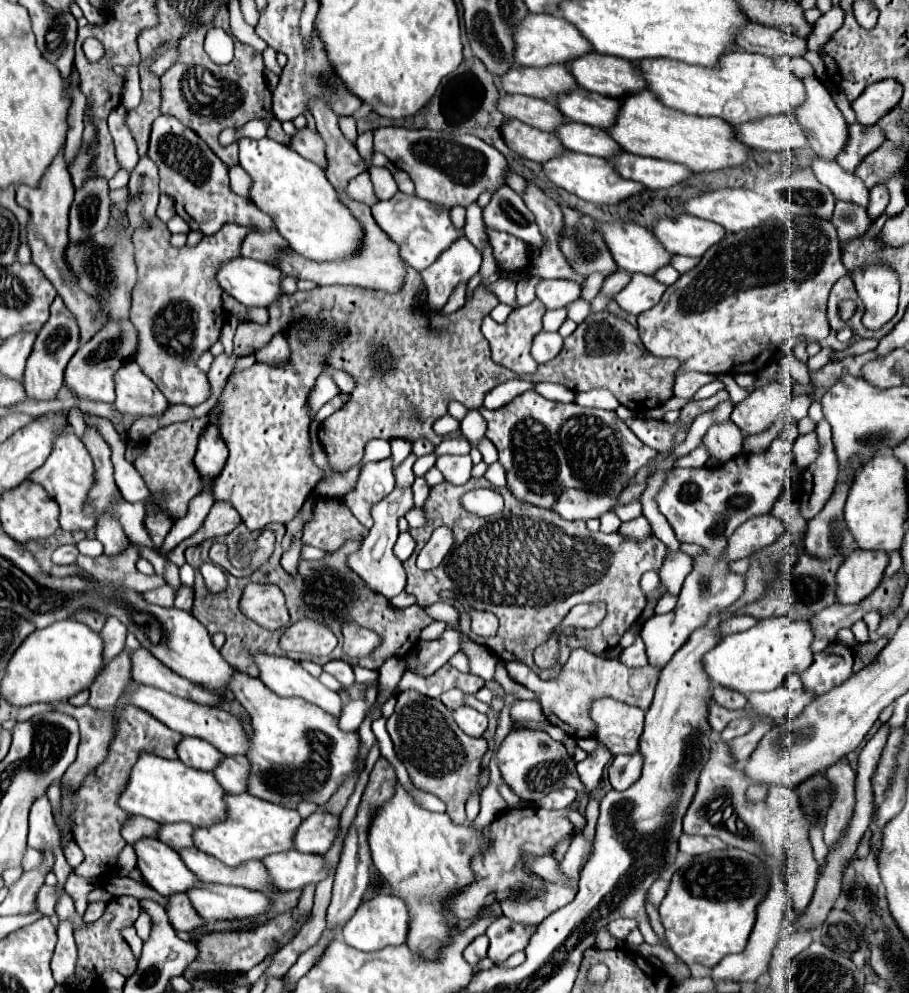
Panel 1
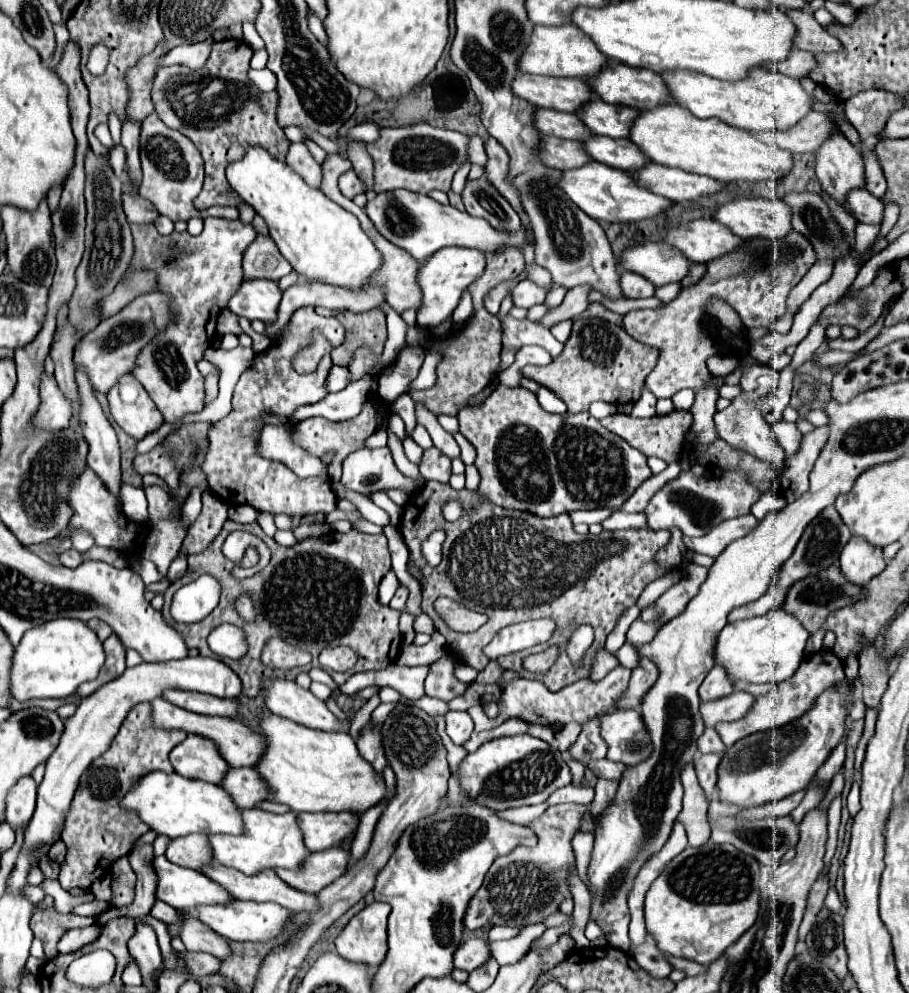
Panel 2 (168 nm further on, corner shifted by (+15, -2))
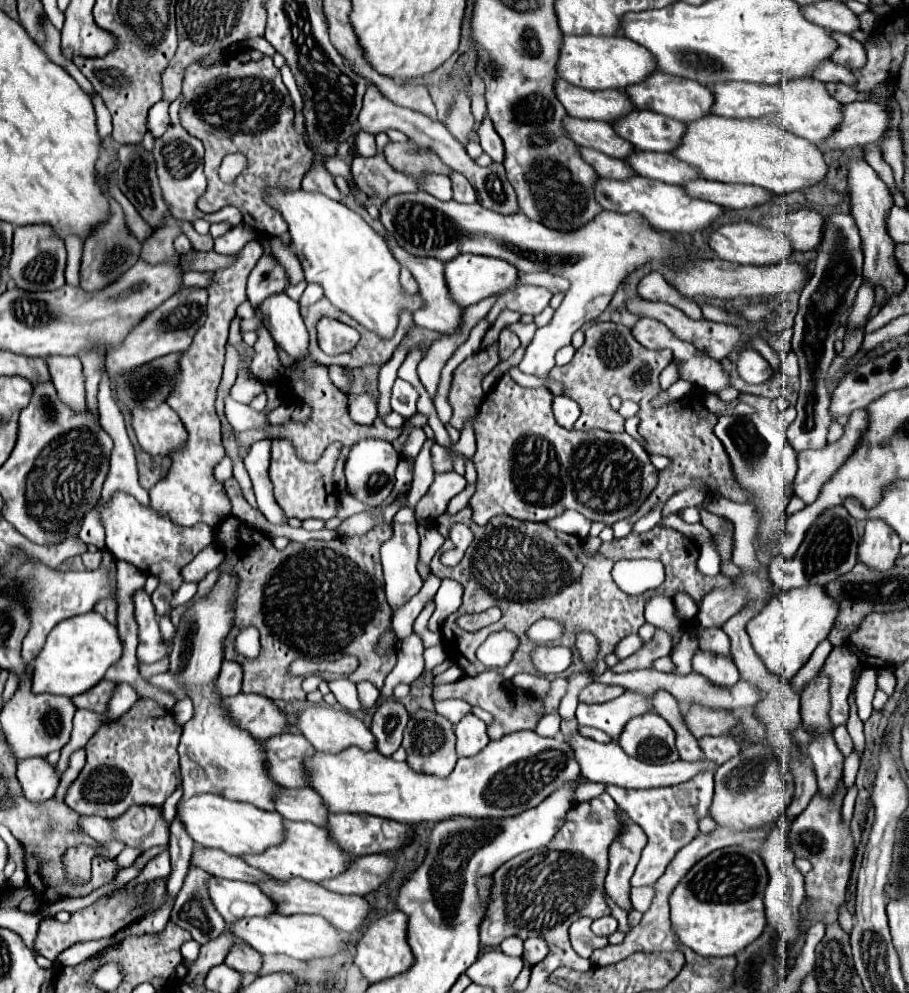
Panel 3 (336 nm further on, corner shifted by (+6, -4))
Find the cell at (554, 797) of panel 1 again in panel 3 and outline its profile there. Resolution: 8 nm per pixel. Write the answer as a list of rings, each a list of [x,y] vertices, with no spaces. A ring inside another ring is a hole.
[[[698,774],[698,778],[692,778],[690,782],[670,788],[634,790],[622,786],[608,786],[606,792],[610,792],[620,810],[624,810],[648,836],[648,844],[642,850],[642,858],[630,880],[634,886],[648,886],[654,884],[664,874],[674,854],[696,838],[698,820],[708,816],[708,808],[714,796],[714,774]]]

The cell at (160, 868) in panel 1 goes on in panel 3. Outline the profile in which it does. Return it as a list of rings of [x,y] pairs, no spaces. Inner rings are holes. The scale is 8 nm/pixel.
[[[210,878],[208,892],[216,910],[226,922],[236,922],[250,916],[270,916],[278,912],[276,902],[256,884]]]

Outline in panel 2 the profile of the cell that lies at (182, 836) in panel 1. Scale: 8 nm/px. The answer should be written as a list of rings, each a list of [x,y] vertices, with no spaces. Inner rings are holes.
[[[189,834],[189,836],[173,838],[167,846],[165,856],[173,864],[193,868],[193,870],[201,868],[201,864],[211,864],[207,836],[201,836],[201,834]]]

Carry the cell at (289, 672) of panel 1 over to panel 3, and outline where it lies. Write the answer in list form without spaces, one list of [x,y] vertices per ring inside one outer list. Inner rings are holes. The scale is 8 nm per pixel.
[[[310,704],[306,710],[302,710],[298,714],[298,728],[302,732],[302,736],[316,748],[316,750],[324,750],[330,754],[338,754],[350,746],[356,746],[360,750],[376,750],[374,746],[374,734],[364,726],[362,720],[358,720],[356,716],[352,716],[350,712],[344,710],[336,710],[332,706],[314,706]]]

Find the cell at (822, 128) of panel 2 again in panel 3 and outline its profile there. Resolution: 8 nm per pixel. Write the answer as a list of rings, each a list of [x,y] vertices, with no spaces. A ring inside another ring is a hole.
[[[850,102],[844,104],[844,120],[838,130],[826,140],[824,150],[852,148],[876,144],[888,130],[888,108],[880,102]]]

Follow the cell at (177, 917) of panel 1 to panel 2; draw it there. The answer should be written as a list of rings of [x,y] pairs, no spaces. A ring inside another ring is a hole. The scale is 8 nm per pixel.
[[[189,912],[181,914],[179,920],[179,938],[185,944],[187,950],[201,950],[217,958],[227,958],[229,956],[229,944],[225,938],[217,936],[209,926],[201,924],[195,916]]]

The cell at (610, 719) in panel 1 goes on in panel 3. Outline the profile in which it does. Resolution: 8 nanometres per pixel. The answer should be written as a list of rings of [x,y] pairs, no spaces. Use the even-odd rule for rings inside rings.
[[[656,712],[634,716],[620,734],[622,750],[646,764],[668,764],[678,760],[674,730]]]

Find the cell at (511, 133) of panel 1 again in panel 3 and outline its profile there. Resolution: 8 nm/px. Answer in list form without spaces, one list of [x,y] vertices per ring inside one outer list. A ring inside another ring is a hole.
[[[580,148],[580,152],[582,152],[582,158],[598,172],[600,178],[626,180],[626,178],[636,176],[636,172],[624,160],[604,156],[604,154],[600,154],[598,150],[592,150],[592,148]]]

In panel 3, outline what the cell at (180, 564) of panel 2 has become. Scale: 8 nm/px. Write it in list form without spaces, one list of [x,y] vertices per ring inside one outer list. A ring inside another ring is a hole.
[[[114,494],[112,500],[102,508],[102,520],[106,528],[106,544],[116,560],[132,562],[138,570],[156,576],[160,582],[168,584],[172,592],[180,588],[182,568],[190,564],[196,554],[214,542],[216,528],[208,524],[194,524],[190,528],[174,524],[168,516],[152,510],[152,506],[140,504],[134,496]]]

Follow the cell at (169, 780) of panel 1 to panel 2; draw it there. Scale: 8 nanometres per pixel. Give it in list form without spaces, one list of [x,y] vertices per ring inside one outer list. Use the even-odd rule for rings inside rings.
[[[149,772],[145,776],[139,776],[127,794],[121,798],[121,808],[137,812],[137,816],[157,834],[165,834],[169,838],[173,836],[187,836],[187,834],[237,834],[241,832],[241,812],[221,792],[221,786],[203,782],[203,780],[193,780],[179,776],[177,772],[167,774],[167,772]]]

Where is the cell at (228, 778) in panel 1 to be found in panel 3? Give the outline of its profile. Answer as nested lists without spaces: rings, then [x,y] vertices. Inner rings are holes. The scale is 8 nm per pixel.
[[[280,788],[280,792],[276,794],[276,810],[286,820],[306,820],[316,826],[324,826],[330,816],[322,798],[312,788],[308,790]]]

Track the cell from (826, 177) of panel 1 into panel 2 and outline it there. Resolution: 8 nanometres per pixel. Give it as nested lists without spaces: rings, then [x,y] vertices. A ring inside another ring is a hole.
[[[853,188],[845,194],[847,210],[857,222],[877,224],[883,220],[883,204],[879,198],[871,196],[863,188]]]

